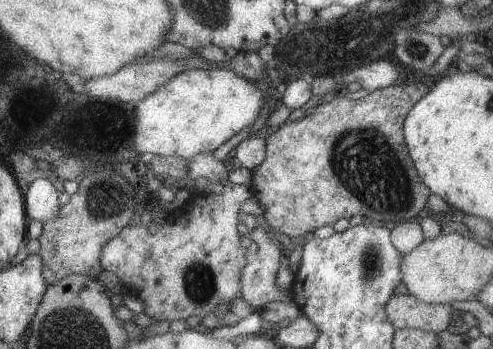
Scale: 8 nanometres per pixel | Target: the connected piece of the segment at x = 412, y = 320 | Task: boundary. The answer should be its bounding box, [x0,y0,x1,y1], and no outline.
[384,295,451,333]

